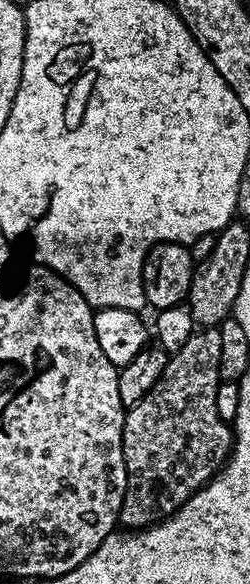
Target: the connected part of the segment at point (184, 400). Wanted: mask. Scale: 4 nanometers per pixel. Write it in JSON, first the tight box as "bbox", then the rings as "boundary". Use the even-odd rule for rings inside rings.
{"bbox":[118,327,233,530],"boundary":[[[199,327],[193,335],[189,335],[185,347],[181,347],[181,351],[170,354],[167,359],[167,366],[161,375],[161,379],[153,387],[153,391],[149,391],[149,395],[145,395],[145,399],[141,399],[141,403],[134,405],[132,409],[126,410],[123,418],[123,458],[125,459],[125,471],[127,472],[127,493],[123,497],[121,503],[121,511],[119,512],[118,524],[126,527],[128,530],[146,529],[149,525],[155,525],[159,521],[164,521],[166,517],[177,512],[183,504],[194,495],[198,489],[206,485],[220,469],[223,468],[223,462],[231,456],[231,446],[233,444],[233,429],[228,422],[221,419],[221,415],[217,415],[217,387],[221,384],[219,379],[219,368],[221,367],[221,335],[218,328],[215,327]]]}

